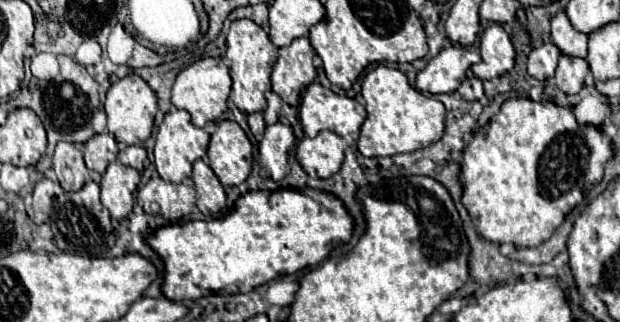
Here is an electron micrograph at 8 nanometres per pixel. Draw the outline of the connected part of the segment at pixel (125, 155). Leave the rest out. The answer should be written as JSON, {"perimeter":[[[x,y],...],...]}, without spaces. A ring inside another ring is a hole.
{"perimeter":[[[123,145],[117,159],[123,163],[123,165],[129,165],[129,167],[135,167],[137,171],[142,173],[144,170],[145,162],[147,161],[147,153],[143,147],[135,147],[135,145]]]}

